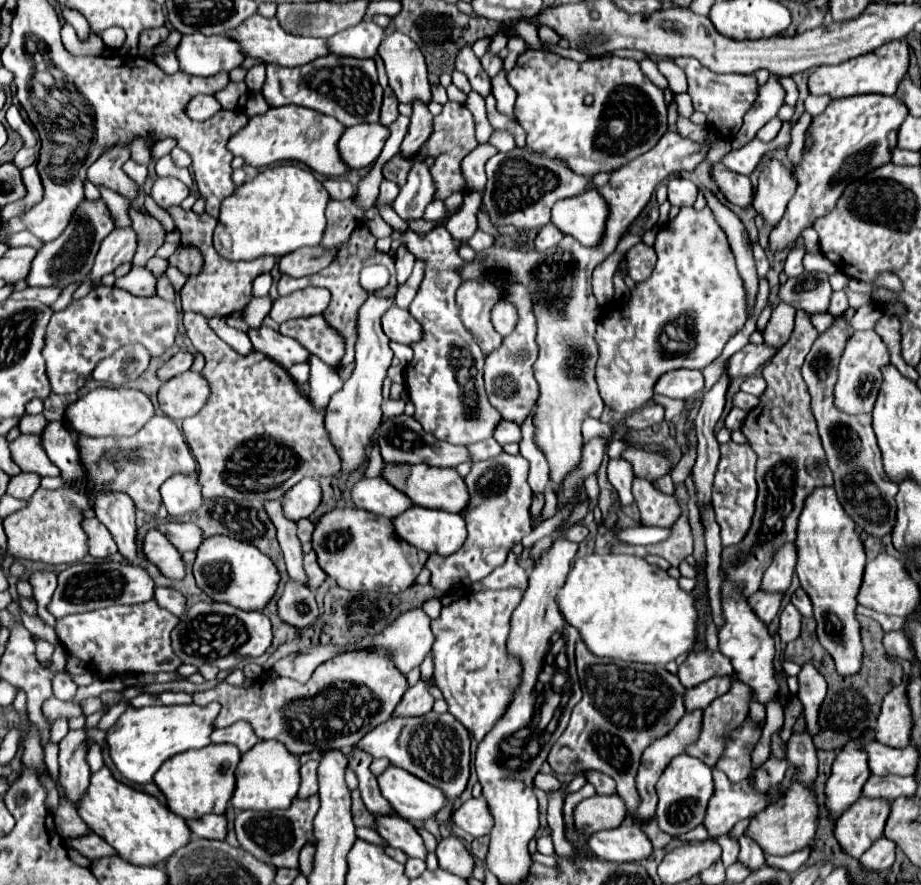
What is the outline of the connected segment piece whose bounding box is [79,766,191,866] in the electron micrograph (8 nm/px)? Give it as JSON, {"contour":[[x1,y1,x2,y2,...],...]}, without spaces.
{"contour":[[105,766,91,776,91,786,79,804,79,814,95,834,117,850,121,858,137,866,157,866,191,840,189,826,183,818,169,812,167,806,161,806,157,798,117,782]]}

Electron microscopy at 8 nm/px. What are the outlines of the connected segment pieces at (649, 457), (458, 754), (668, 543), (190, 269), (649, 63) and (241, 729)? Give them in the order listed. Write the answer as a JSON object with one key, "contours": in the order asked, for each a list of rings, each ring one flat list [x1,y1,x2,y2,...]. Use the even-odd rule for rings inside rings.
{"contours":[[[627,448,623,454,621,454,627,462,631,462,633,470,635,470,635,476,637,478,647,478,647,480,655,480,663,474,669,472,671,464,657,456,657,454,649,454,649,452,641,452,641,450,635,450,635,448]],[[429,712,421,718,389,718,363,736,357,742,357,748,369,752,373,758,387,758,393,766,441,788,449,798,449,804,437,814,439,822,445,822,451,816,453,800,465,790,469,780,469,732,451,714]],[[681,514,681,518,671,526,671,536,659,544,651,546,615,546,613,552,623,552,623,554,657,554,665,558,671,566,679,566,687,556,693,554,693,536,691,536,691,526,689,526,689,516]],[[179,246,175,256,173,256,173,264,185,272,187,276,191,274,197,274,199,268,201,268,201,254,195,250,195,248,185,248,185,246]],[[647,58,647,60,641,60,639,66,641,66,641,70,645,72,645,76,647,76,649,80,653,80,661,90,667,88,667,80,665,80,665,76,657,70,657,64,655,64,653,60,649,60,649,58]],[[235,722,227,728,221,728,221,730,213,730,211,732,211,742,213,744,235,744,241,752,247,752,249,748,253,748,259,738,255,736,253,728,247,724,247,722]]]}

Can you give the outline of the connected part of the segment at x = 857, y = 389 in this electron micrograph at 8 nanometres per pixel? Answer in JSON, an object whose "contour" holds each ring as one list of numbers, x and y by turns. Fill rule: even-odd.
{"contour":[[875,330,853,332,839,364,839,380,835,386,835,404,847,414,871,412,881,388,881,368,889,366,889,350]]}

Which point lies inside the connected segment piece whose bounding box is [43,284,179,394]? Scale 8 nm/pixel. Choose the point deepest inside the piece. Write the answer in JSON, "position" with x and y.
{"position":[89,329]}

